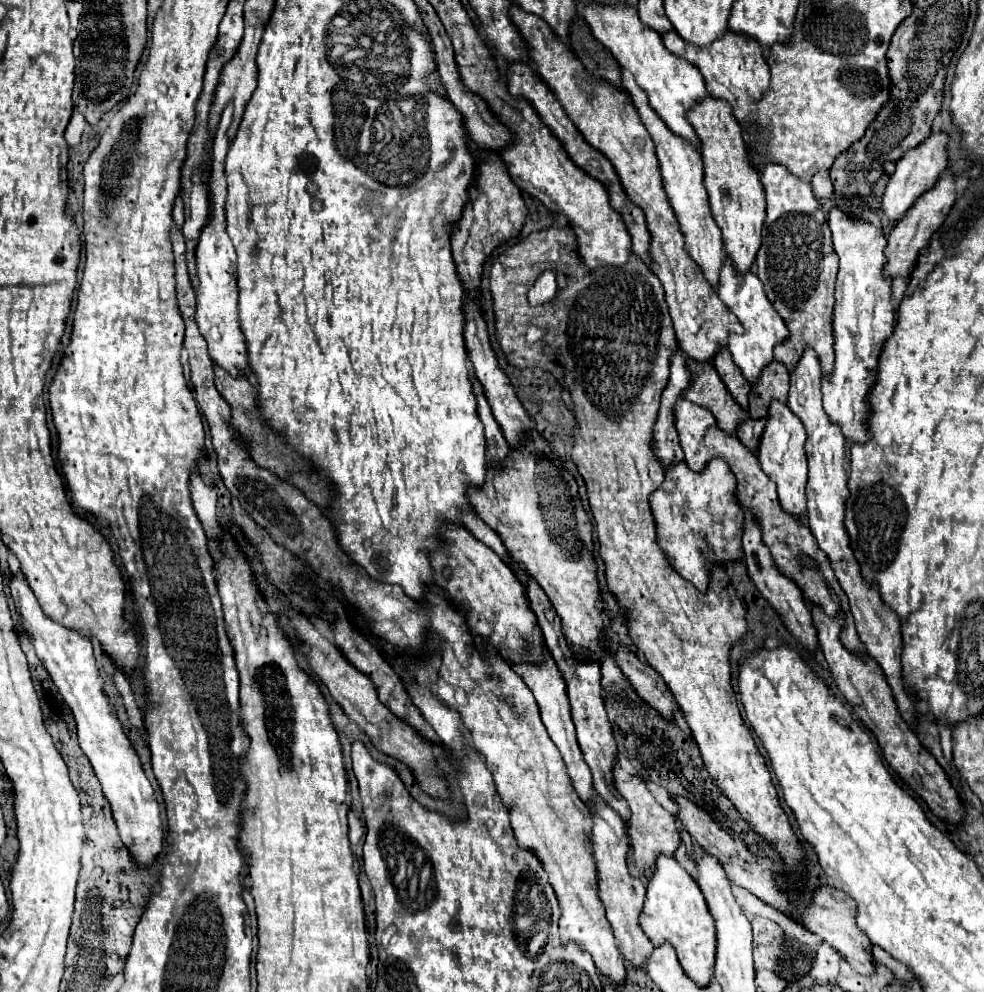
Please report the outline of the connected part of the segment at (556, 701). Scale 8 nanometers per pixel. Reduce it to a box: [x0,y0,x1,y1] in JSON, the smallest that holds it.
[512,647,594,809]

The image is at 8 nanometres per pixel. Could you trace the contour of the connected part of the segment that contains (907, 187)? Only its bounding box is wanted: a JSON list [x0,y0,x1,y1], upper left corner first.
[882,131,948,221]

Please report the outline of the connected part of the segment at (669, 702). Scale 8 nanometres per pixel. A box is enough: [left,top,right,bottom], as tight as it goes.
[614,647,678,721]

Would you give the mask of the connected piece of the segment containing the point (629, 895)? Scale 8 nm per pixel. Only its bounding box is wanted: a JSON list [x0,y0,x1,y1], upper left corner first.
[592,795,652,969]

